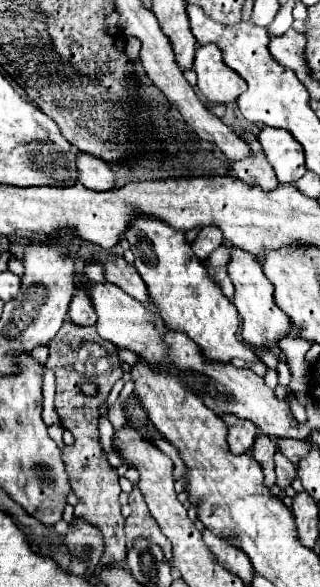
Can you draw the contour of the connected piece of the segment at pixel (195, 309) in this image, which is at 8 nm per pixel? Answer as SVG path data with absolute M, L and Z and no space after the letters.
M139 217L127 229L125 239L131 243L135 255L133 265L147 285L151 303L169 331L181 331L191 337L209 361L229 363L235 357L257 361L255 353L237 339L239 315L235 305L209 279L203 261L195 257L191 245L185 241L185 233L171 229L163 221Z

